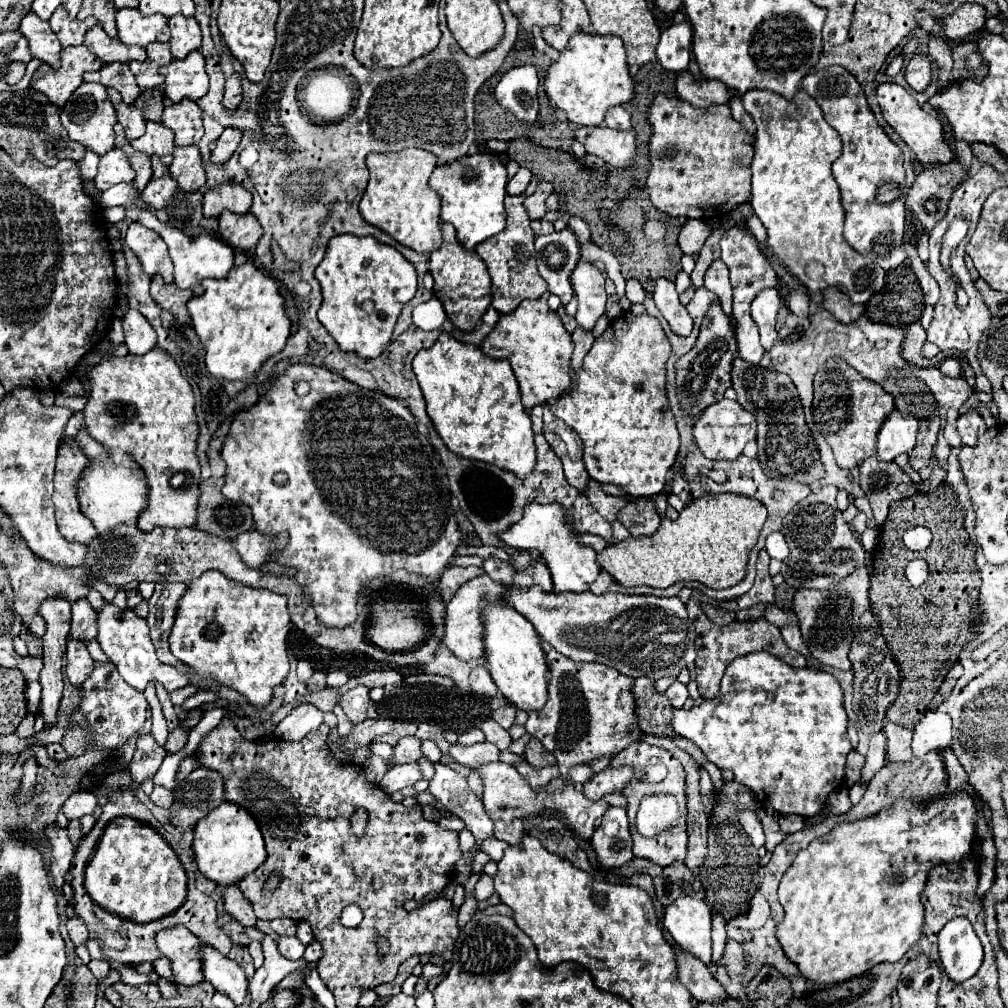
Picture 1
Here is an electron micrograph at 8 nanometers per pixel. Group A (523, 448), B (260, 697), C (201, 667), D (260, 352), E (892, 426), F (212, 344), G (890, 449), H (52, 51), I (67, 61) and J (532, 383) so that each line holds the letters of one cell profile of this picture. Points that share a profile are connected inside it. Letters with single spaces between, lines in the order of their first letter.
A
B C
D F
E G
H
I
J

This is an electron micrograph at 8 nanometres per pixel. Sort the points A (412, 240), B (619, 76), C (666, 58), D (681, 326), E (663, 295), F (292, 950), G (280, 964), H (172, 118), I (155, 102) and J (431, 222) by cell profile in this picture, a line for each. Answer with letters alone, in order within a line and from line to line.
A J
B
C
D E
F
G
H
I

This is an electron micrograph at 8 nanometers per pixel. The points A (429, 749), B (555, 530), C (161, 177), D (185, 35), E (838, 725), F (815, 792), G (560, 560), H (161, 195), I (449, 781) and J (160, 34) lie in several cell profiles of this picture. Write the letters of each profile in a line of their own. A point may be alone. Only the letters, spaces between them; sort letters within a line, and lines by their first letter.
A
B G
C H
D
E F
I
J

